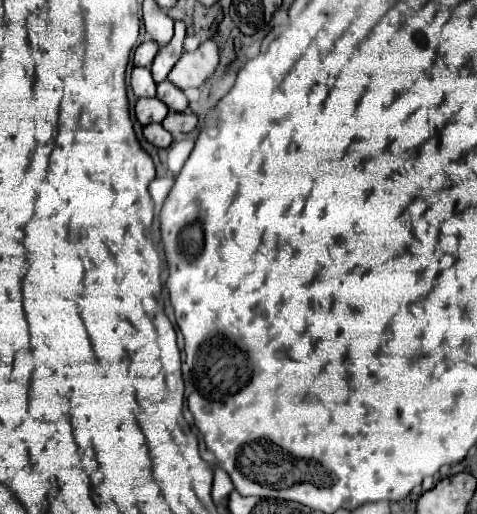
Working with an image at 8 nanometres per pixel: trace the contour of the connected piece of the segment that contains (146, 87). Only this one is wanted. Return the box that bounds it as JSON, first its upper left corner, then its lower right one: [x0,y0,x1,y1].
[130,68,156,98]

